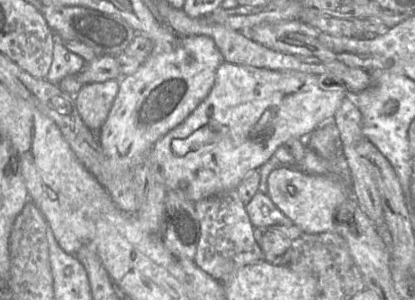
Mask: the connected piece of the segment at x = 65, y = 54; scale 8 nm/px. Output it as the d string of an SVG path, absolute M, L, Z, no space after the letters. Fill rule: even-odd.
M53 34L53 56L46 80L58 84L65 76L78 74L86 62L78 55L69 52L62 44L63 40Z

